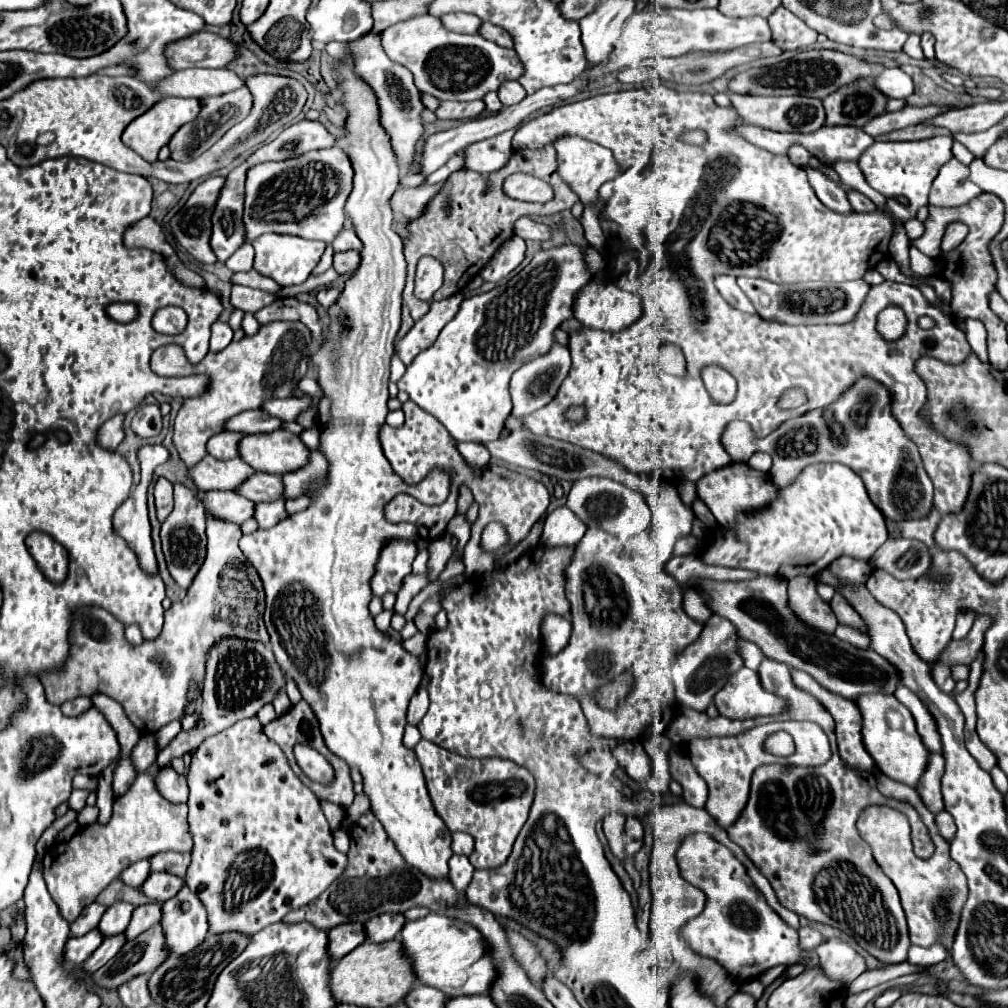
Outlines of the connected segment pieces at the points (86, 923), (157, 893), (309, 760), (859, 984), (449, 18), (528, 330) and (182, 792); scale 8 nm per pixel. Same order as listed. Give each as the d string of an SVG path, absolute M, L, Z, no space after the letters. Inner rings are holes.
M91 903L91 905L87 905L83 911L81 911L81 915L77 917L77 921L75 923L71 923L71 935L75 937L79 937L79 935L85 935L87 931L91 931L91 929L95 929L97 925L99 925L99 921L101 921L101 915L105 913L105 905L103 903Z
M151 873L149 879L141 885L141 891L157 903L165 903L167 899L171 899L181 887L185 885L183 877L171 875L171 873Z
M297 743L293 747L293 755L295 755L295 761L297 765L301 767L301 771L315 783L333 783L335 779L335 771L331 767L331 763L319 755L319 751L315 751L313 747L307 747L303 743Z
M907 961L899 963L899 965L885 965L885 967L879 967L879 969L867 969L863 971L863 975L859 975L849 987L847 987L847 993L859 993L859 991L865 991L865 989L871 989L871 987L877 987L881 983L887 983L891 979L897 979L901 975L909 975L909 973L919 973L923 967L917 967L917 965L909 965Z
M449 13L443 15L441 21L449 31L457 31L457 33L477 33L479 25L483 23L479 17L471 13Z
M563 245L537 251L531 263L507 283L497 285L487 293L463 299L459 313L443 327L437 341L407 365L407 371L397 385L399 391L405 391L413 403L437 417L455 441L485 443L497 439L511 414L511 397L507 391L511 373L535 357L545 355L553 347L553 331L573 317L571 307L575 293L589 281L591 273L583 259L583 247Z
M171 767L159 769L155 775L157 781L157 789L159 793L171 801L171 803L187 803L189 797L189 787L187 787L187 779L185 775L175 773Z

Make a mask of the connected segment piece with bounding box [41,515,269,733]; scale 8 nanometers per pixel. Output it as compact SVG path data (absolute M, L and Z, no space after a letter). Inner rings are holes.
M207 515L207 557L195 575L187 595L181 601L175 601L165 611L163 631L153 641L143 641L141 645L127 643L121 621L115 619L111 613L99 607L83 607L73 613L71 625L71 657L65 667L59 671L49 671L41 675L41 683L45 687L45 695L49 703L63 705L75 697L91 697L95 693L109 695L117 703L123 705L127 717L141 733L159 731L163 725L181 719L185 707L189 703L189 689L191 681L197 683L197 691L203 689L203 675L205 675L205 659L207 651L223 637L237 637L237 639L253 639L261 643L269 643L269 635L263 623L265 611L265 593L261 579L251 563L247 563L245 555L239 549L241 527L235 523L227 523L223 519L215 519Z

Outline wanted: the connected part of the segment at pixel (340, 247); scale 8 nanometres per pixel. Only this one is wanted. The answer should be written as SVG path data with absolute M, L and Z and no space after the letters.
M343 229L337 237L335 237L335 241L331 243L333 245L333 251L337 253L337 251L349 251L349 249L361 249L361 241L359 241L359 237L355 235L355 231L353 229Z

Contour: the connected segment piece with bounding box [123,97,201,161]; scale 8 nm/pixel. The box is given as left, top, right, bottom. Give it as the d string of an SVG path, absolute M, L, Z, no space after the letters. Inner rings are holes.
M169 97L169 99L159 99L147 113L135 117L127 129L123 131L123 143L131 149L145 157L147 161L155 161L157 153L163 145L167 145L171 141L171 137L175 135L175 131L179 131L179 127L191 123L193 119L197 119L201 107L195 99L181 99L181 97ZM137 143L137 145L135 145Z

